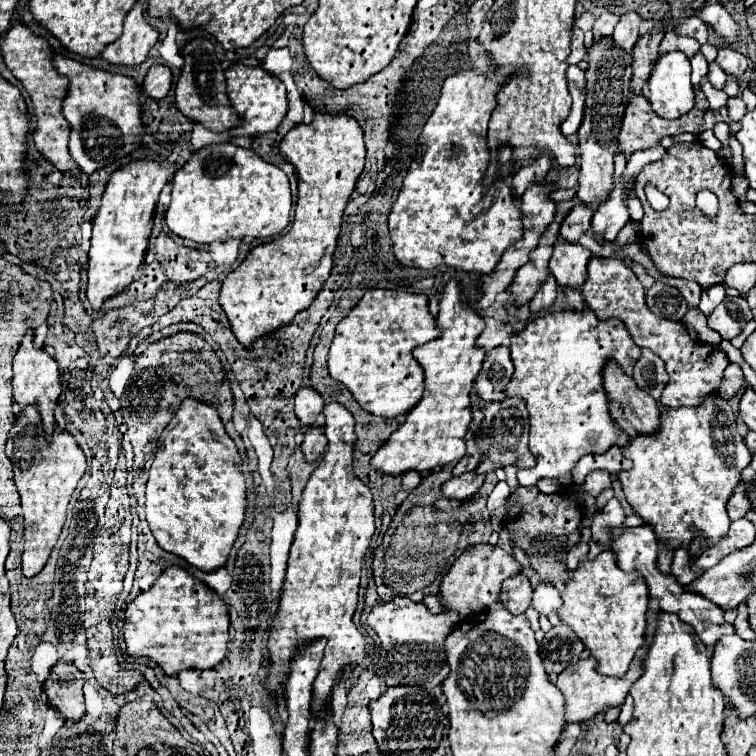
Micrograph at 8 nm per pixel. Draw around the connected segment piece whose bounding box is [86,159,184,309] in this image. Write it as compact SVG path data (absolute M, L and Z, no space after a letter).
M136 159L116 169L104 189L102 205L94 217L94 229L90 239L90 263L88 263L88 287L86 295L94 309L100 309L102 301L120 293L130 285L138 265L144 261L148 239L152 233L152 215L162 187L172 179L174 171L182 167L184 159L170 163L154 159Z

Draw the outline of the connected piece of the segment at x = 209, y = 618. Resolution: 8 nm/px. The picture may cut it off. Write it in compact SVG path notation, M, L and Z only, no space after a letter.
M172 565L148 591L128 603L124 641L128 655L148 655L166 675L176 675L182 669L216 667L226 655L228 629L228 607L222 597L186 569Z

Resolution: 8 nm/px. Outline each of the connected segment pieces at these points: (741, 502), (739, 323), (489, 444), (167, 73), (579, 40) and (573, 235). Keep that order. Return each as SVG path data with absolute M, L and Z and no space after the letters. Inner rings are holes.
M736 491L732 493L732 497L728 499L728 515L730 515L730 521L736 521L740 517L744 517L744 513L750 509L750 503L748 503L748 497L744 495L744 491Z
M732 299L722 301L722 303L708 315L708 327L714 329L714 331L718 331L722 339L732 339L732 337L736 337L736 335L744 329L746 321L752 317L750 311L746 313L746 317L744 317L744 313L742 313L742 317L732 317L732 313L728 311L728 303L732 303Z
M506 397L502 401L488 401L484 403L482 413L484 413L484 419L480 423L480 429L476 431L476 445L484 459L478 463L478 467L472 473L484 475L490 471L498 471L500 467L508 467L508 465L516 465L518 469L534 467L536 459L528 449L528 411L524 407L524 401L516 397ZM492 447L504 451L504 461L494 461L490 457Z
M154 65L148 69L144 83L142 83L142 91L152 97L152 99L162 99L168 95L172 85L172 71L166 65Z
M574 25L574 31L572 31L572 51L568 55L568 63L576 65L578 61L586 59L586 45L584 45L584 33Z
M584 203L574 205L560 225L560 237L570 243L576 243L578 237L590 227L590 219L592 219L590 215L592 215L590 205L584 205Z

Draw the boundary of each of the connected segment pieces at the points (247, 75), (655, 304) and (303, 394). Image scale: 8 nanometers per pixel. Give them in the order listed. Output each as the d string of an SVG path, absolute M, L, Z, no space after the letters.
M232 65L230 69L226 69L226 91L228 91L228 99L232 109L238 113L240 117L240 125L232 127L228 131L230 137L256 137L268 131L274 131L286 111L288 111L288 101L286 101L286 89L282 85L282 81L260 69L260 67L246 67L246 65Z
M654 283L648 289L646 305L654 315L672 319L672 321L680 321L688 309L688 303L680 295L680 291L666 283Z
M302 387L296 393L296 417L302 421L302 425L314 425L316 417L320 415L324 405L322 395L312 387Z

